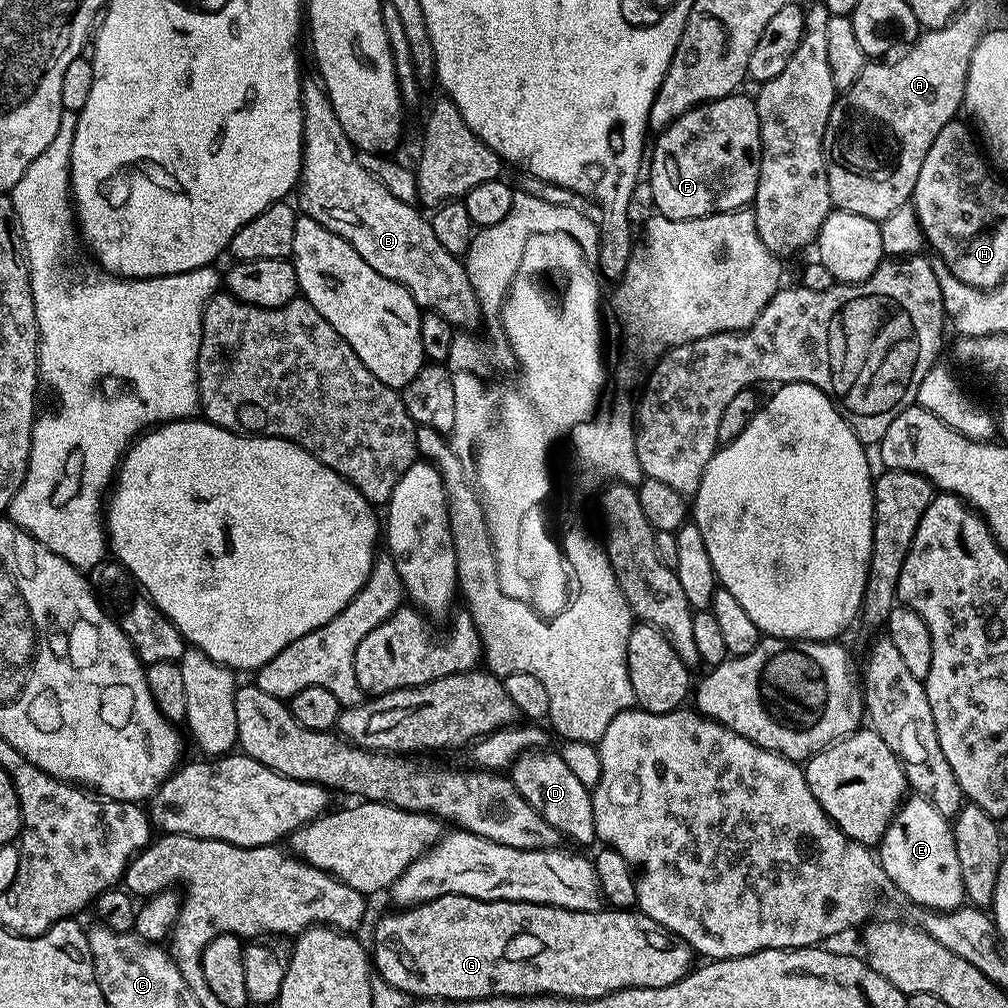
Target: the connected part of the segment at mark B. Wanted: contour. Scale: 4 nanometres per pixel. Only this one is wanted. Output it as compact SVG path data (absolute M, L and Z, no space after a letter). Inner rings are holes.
M305 79L300 85L302 94L302 114L304 115L304 125L302 126L302 142L304 143L304 157L302 158L302 170L300 171L300 204L298 208L301 213L314 222L326 226L334 234L338 234L378 274L390 278L394 282L404 285L414 302L419 304L421 309L437 312L450 322L456 330L476 330L482 324L481 308L478 298L475 296L474 286L471 285L467 276L465 261L459 256L450 254L450 250L445 250L438 238L434 238L434 230L427 215L423 216L419 212L419 207L402 202L402 198L394 198L366 166L362 166L357 148L350 142L346 130L342 130L342 122L338 122L338 114L334 114L334 106L330 102L323 83L319 79Z

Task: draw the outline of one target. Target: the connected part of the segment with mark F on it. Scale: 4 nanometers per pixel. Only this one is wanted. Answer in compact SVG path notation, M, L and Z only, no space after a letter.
M733 94L726 98L718 98L714 102L700 104L697 108L691 108L686 114L678 117L673 124L667 124L665 128L659 129L656 145L651 145L650 159L646 164L646 179L652 191L652 208L659 215L671 220L693 220L703 216L713 216L719 212L739 212L747 209L755 201L758 190L758 174L760 173L760 151L762 150L762 138L760 137L760 123L758 122L758 110L756 101L751 95L740 96Z

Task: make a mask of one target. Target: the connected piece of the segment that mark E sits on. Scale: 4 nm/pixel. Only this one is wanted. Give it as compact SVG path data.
M909 795L892 815L878 845L878 859L890 882L923 908L949 912L965 903L962 869L958 866L949 817L938 814L921 796Z

